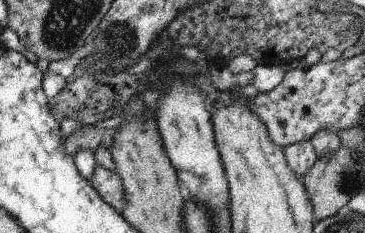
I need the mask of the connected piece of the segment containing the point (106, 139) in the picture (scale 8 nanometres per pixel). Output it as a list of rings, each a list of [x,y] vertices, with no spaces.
[[[88,125],[88,127],[82,127],[80,131],[76,131],[74,135],[70,135],[68,139],[62,139],[64,143],[64,151],[74,157],[74,153],[78,149],[90,149],[92,153],[98,149],[99,146],[103,146],[106,149],[110,149],[114,145],[114,135],[116,135],[117,129],[104,129],[98,128],[95,125]]]

